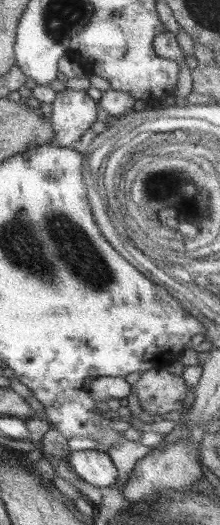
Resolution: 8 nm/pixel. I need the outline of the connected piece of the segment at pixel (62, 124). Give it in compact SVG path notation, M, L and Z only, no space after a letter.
M66 88L58 92L51 103L50 121L55 133L52 143L58 147L71 148L97 121L96 104L84 91Z

